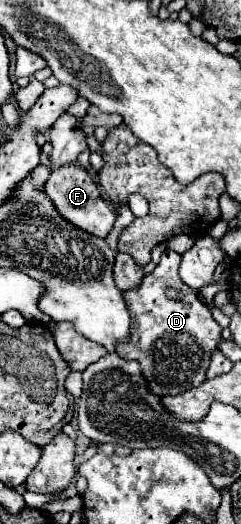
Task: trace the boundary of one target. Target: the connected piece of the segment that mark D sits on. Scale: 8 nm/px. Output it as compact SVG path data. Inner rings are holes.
M166 249L156 269L144 275L138 287L124 291L132 325L130 339L116 345L116 353L124 359L138 359L142 373L148 377L150 387L154 387L158 395L178 395L198 387L206 379L210 351L214 351L218 339L222 339L220 325L214 321L208 307L200 301L198 291L182 283L178 277L178 267L180 255L172 249ZM168 289L178 291L176 301L166 295Z

